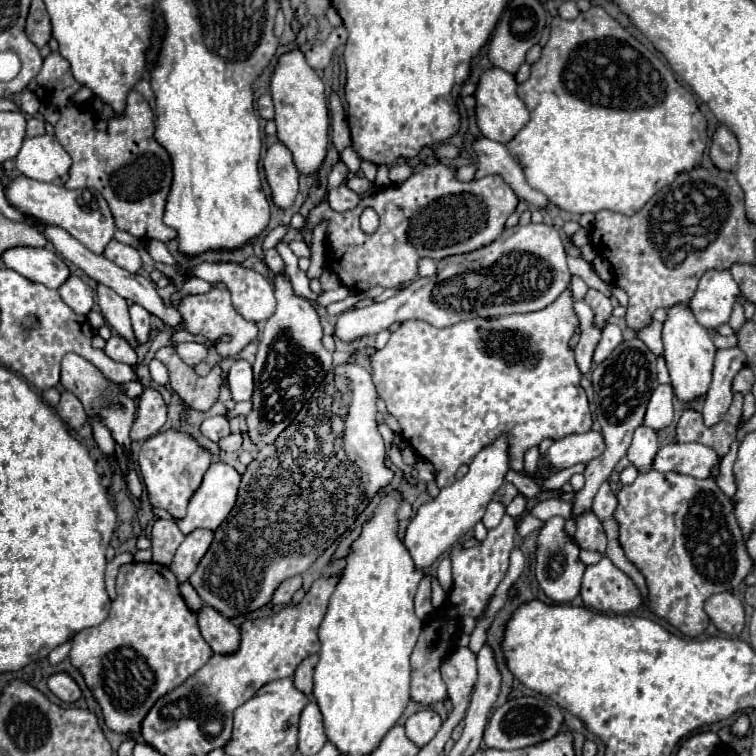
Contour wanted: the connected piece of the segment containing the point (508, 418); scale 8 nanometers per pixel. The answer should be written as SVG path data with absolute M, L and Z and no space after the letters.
M566 289L546 309L526 315L504 315L498 319L478 317L444 329L424 321L404 321L390 335L386 347L370 357L378 395L384 399L386 409L398 419L402 437L420 457L434 465L440 489L452 485L458 467L472 463L472 459L502 433L510 435L510 467L522 471L524 453L540 445L542 439L562 439L592 427L588 399L580 387L582 375L576 367L574 351L568 349L576 325L578 317L572 309L572 293Z

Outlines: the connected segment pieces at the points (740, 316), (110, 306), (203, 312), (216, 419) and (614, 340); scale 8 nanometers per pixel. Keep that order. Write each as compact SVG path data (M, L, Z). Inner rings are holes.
M736 303L736 305L734 305L734 311L732 311L732 315L730 315L728 325L730 325L734 331L738 331L744 323L746 323L746 319L744 319L744 307L742 307L742 303Z
M98 283L98 305L100 311L104 315L104 319L108 321L108 325L122 335L132 347L136 347L136 339L134 339L134 329L130 323L130 315L128 315L128 301L122 299L118 293L114 293L110 287Z
M212 283L212 289L204 295L188 295L180 301L178 311L184 317L184 327L192 333L192 335L202 335L206 337L216 351L222 357L236 357L248 343L252 343L258 337L258 327L255 322L246 321L236 313L232 302L230 291L226 289L224 283ZM222 335L228 335L230 341L226 343L216 343Z
M222 415L207 418L200 429L202 429L202 435L206 435L212 441L218 441L230 434L229 423Z
M608 323L606 329L602 331L602 339L594 351L594 363L602 363L618 345L622 343L622 331L618 325Z

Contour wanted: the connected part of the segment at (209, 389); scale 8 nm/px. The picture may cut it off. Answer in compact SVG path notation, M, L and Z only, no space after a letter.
M164 347L156 353L156 359L168 367L172 389L194 409L208 411L210 405L218 399L220 385L224 377L220 367L214 367L206 377L198 377L192 367L188 367L176 353L174 347Z

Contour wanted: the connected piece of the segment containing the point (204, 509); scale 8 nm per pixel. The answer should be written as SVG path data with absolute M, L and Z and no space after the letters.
M212 463L204 475L200 489L194 493L188 505L188 515L176 521L182 533L190 533L194 527L218 529L230 515L238 497L240 473L226 463Z

